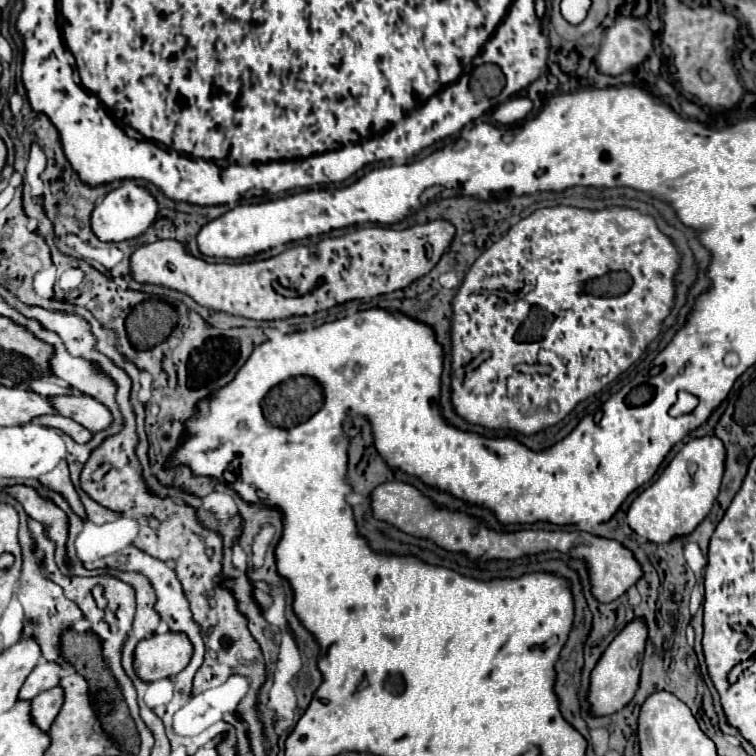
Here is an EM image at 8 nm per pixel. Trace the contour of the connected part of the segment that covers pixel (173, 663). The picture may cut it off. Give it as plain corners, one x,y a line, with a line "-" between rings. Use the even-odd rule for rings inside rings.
183,632
151,634
135,648
135,670
141,680
153,682
179,674
191,660
193,646

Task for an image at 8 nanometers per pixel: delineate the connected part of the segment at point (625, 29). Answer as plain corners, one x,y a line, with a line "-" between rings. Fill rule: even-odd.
617,16
605,32
605,42
595,58
599,72
617,76
641,64
653,48
653,32
643,18

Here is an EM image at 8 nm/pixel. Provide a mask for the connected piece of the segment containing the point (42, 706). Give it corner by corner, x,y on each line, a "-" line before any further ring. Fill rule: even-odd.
59,684
51,690
45,690
43,694
37,694
33,698
33,712
31,712
35,724
41,730
49,730
61,706
63,706
63,688

